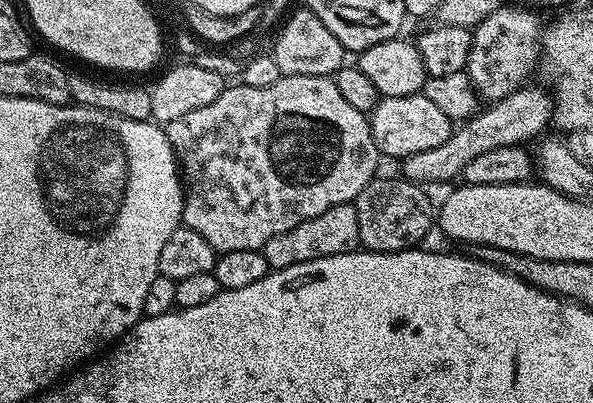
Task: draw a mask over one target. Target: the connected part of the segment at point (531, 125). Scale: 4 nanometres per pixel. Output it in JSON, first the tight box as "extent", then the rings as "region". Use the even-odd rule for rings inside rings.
{"extent":[402,84,553,187],"region":[[[524,84],[514,89],[509,96],[500,101],[488,104],[487,110],[476,112],[467,118],[452,132],[450,139],[441,143],[441,147],[432,147],[429,151],[417,151],[413,155],[402,158],[402,176],[416,185],[432,187],[442,181],[458,178],[466,164],[477,155],[485,155],[485,151],[493,151],[493,147],[509,147],[523,145],[527,141],[534,142],[546,125],[553,121],[553,97],[542,84]]]}

